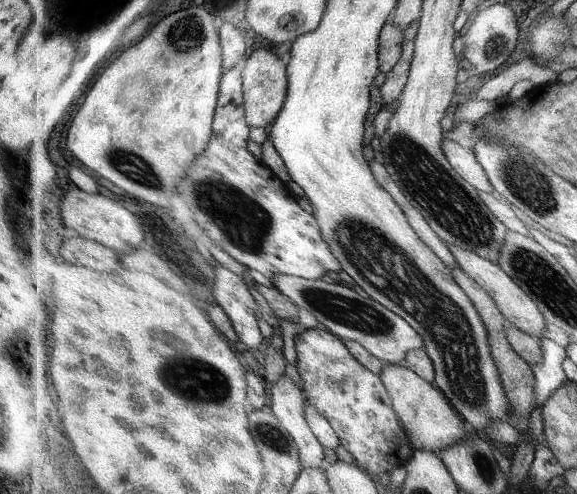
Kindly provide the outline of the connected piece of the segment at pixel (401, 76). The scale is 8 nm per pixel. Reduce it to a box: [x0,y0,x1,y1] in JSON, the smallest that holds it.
[381,20,420,105]

